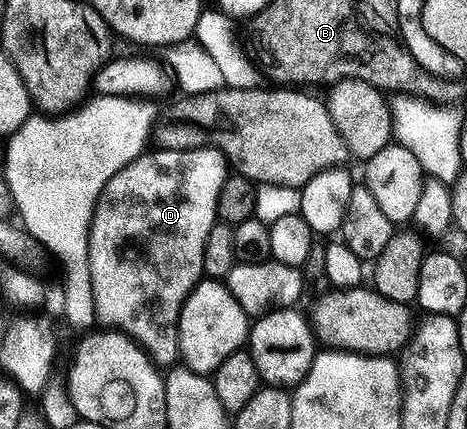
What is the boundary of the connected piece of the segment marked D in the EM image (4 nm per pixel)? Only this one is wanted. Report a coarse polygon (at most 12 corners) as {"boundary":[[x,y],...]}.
{"boundary":[[154,148],[95,203],[97,321],[157,367],[219,221],[220,149]]}

